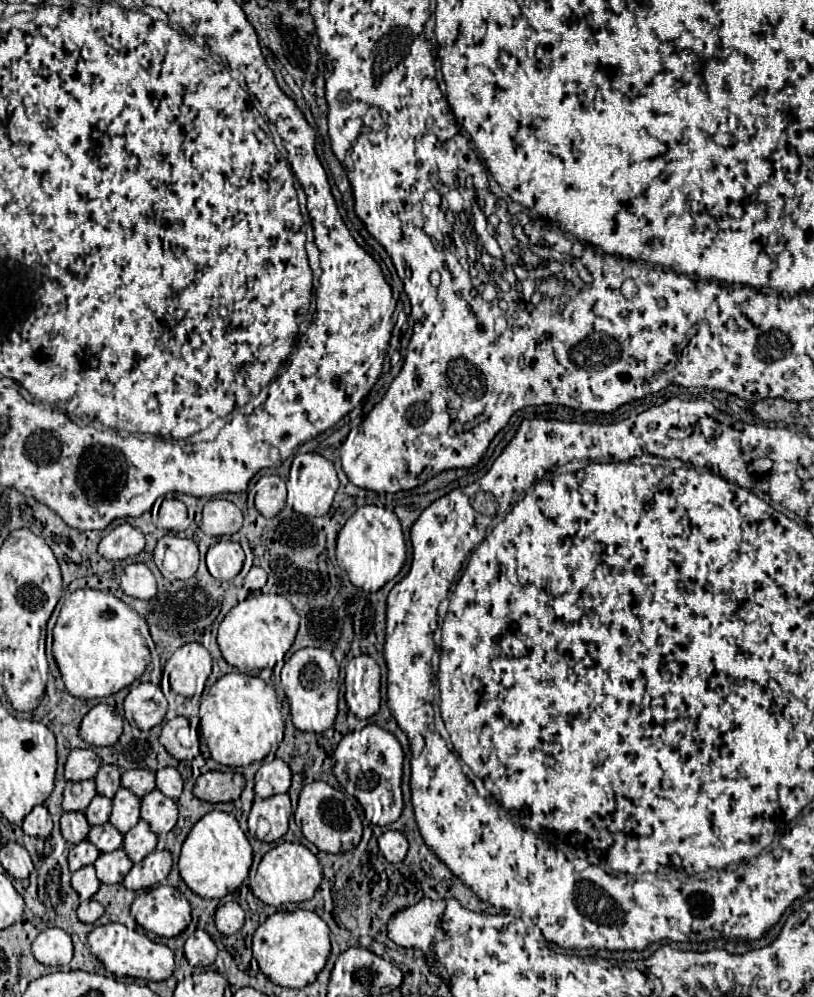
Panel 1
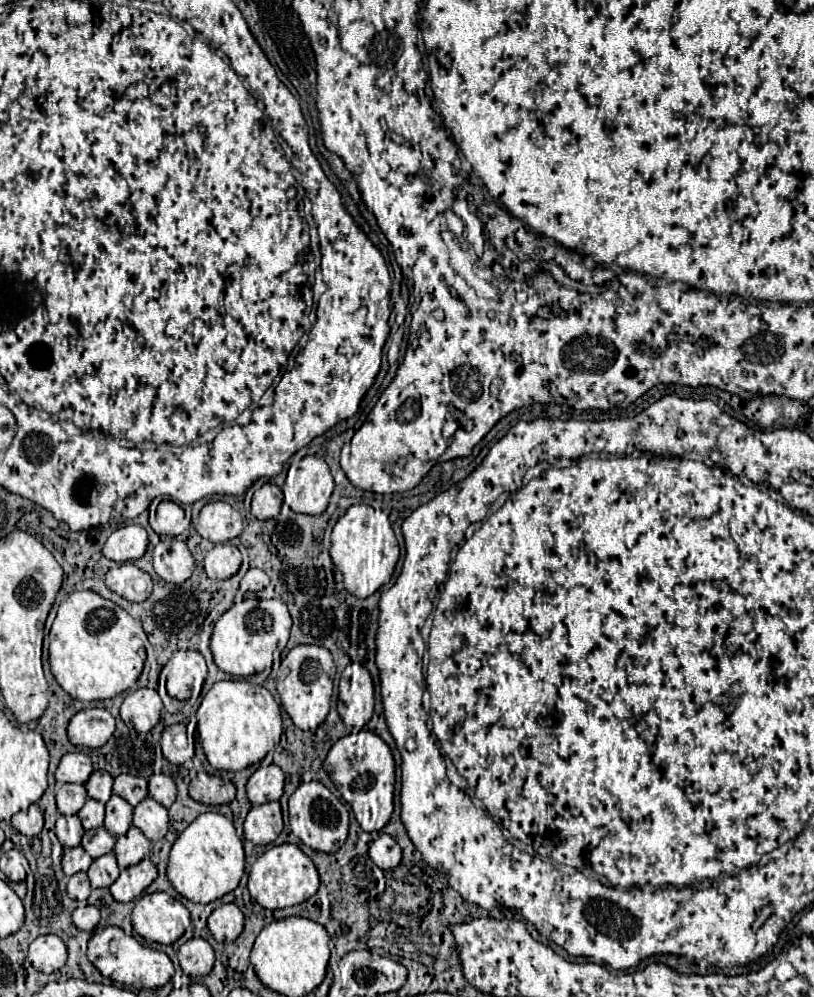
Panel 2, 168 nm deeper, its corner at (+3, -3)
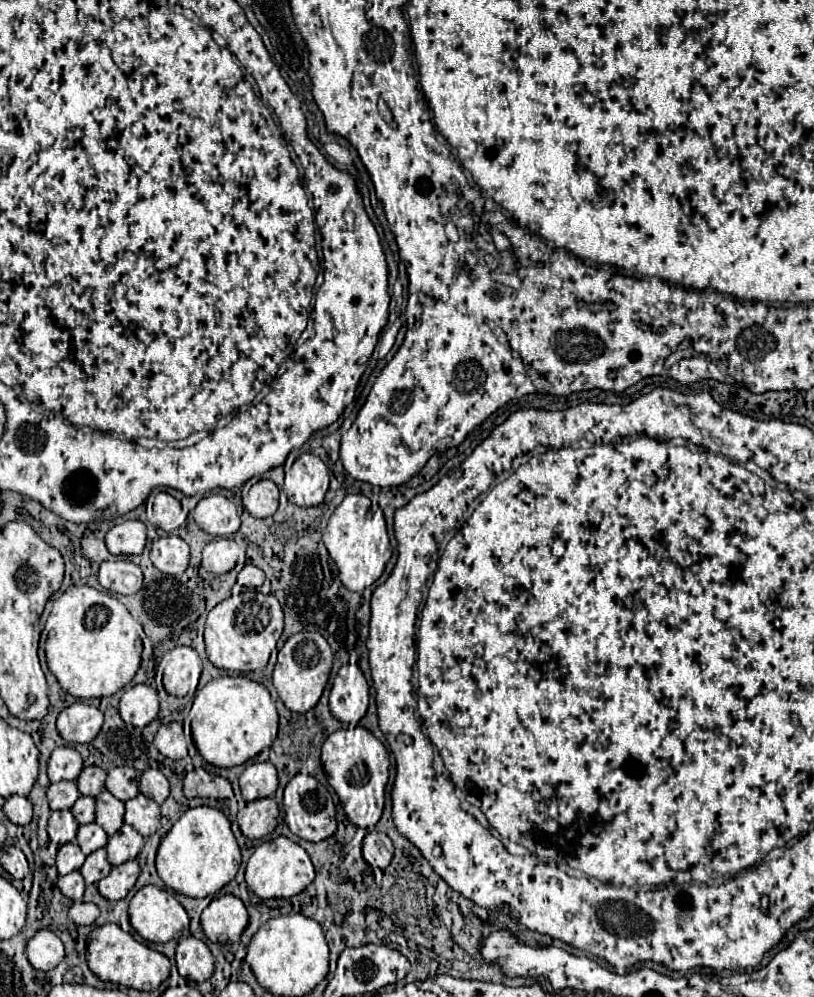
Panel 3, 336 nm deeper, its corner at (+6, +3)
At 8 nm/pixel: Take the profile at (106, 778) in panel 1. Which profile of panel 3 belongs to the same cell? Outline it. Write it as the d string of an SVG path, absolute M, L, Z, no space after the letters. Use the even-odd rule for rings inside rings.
M85 767L81 775L77 777L77 785L79 785L81 795L97 797L105 785L105 771L97 767Z

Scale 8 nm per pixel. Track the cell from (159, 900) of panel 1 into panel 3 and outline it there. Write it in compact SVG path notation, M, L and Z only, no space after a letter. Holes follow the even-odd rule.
M147 885L129 901L131 927L145 939L167 943L177 939L189 927L189 917L183 905L171 891Z

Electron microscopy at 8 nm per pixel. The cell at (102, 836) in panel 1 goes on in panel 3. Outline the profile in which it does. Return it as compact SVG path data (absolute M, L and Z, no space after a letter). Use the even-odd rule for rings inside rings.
M97 823L81 825L79 831L77 831L77 843L79 843L81 851L85 855L89 855L95 849L101 849L101 847L107 845L107 833Z

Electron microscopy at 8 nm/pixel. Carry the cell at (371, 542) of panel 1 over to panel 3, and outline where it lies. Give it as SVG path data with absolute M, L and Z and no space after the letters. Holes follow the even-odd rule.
M347 495L339 503L325 527L323 543L339 569L341 583L351 591L363 591L365 587L371 587L381 577L387 561L391 559L391 543L383 511L365 495Z

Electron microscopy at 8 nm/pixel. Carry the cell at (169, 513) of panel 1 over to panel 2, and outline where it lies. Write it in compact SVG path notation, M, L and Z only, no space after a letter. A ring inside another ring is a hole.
M162 501L156 509L156 517L152 523L152 529L158 535L180 535L188 527L188 521L184 517L184 509L176 505L174 501Z

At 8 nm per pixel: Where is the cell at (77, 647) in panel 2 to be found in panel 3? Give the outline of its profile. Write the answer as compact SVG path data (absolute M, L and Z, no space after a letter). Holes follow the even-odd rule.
M69 587L53 603L45 629L47 629L45 653L49 671L57 677L59 685L73 697L79 697L79 699L109 697L133 681L139 669L141 651L143 651L141 637L139 637L139 621L133 619L127 607L121 605L109 593L97 591L93 587Z

